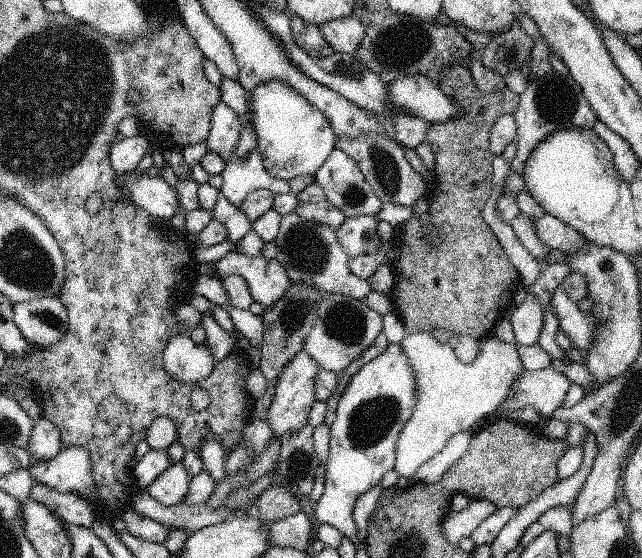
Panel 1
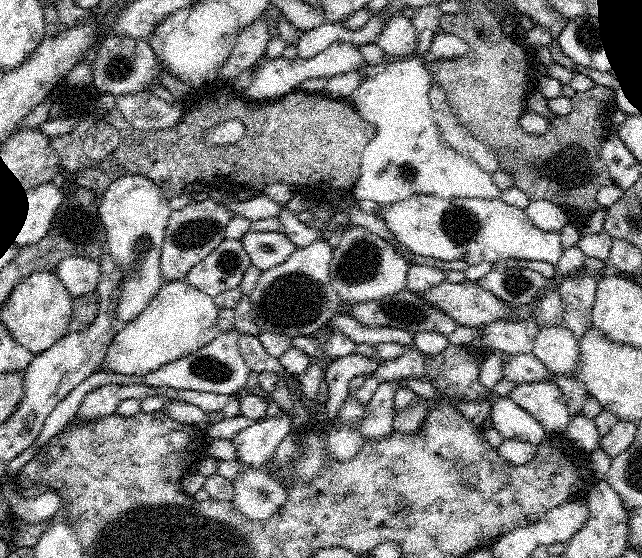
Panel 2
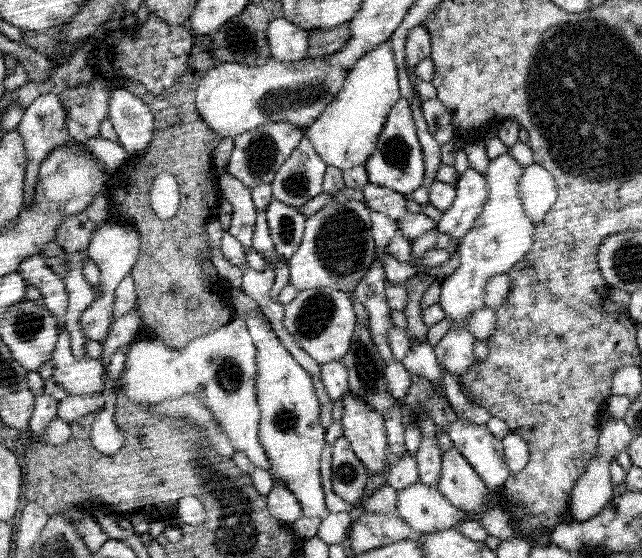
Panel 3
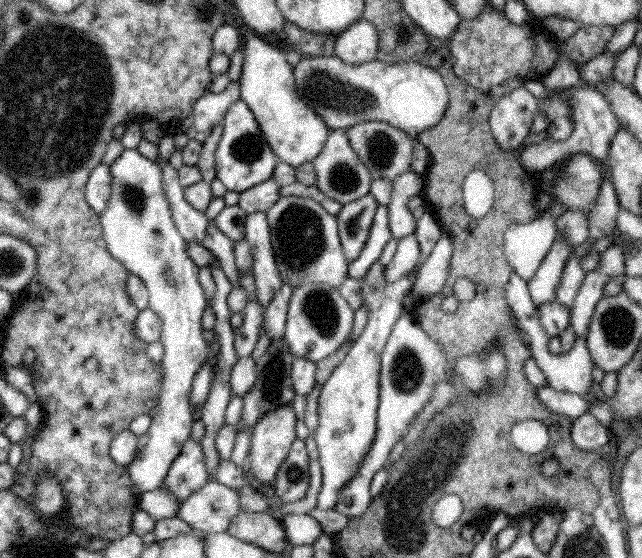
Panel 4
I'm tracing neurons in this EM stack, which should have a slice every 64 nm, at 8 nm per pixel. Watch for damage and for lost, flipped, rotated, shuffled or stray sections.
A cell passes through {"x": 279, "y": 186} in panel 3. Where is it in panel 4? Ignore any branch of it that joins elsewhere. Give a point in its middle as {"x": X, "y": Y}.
{"x": 340, "y": 175}

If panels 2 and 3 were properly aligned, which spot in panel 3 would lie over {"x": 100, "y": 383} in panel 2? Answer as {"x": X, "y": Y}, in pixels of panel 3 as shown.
{"x": 400, "y": 48}

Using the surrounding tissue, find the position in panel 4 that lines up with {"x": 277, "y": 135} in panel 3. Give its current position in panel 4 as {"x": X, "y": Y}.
{"x": 364, "y": 135}

